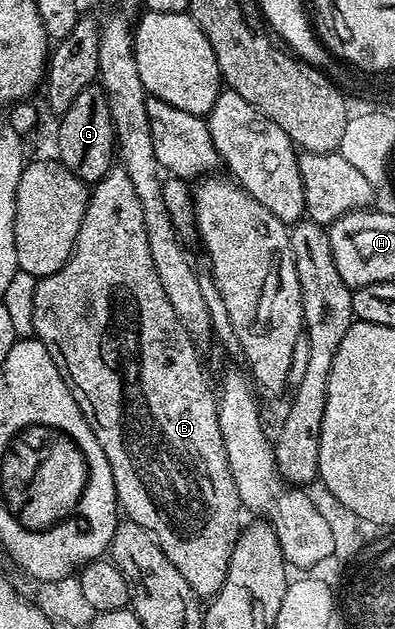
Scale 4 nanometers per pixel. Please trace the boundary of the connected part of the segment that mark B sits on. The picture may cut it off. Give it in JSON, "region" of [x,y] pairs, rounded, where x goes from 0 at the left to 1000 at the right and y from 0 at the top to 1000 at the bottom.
{"region":[[[306,262],[281,266],[278,273],[256,288],[225,299],[213,351],[203,351],[203,370],[192,370],[187,399],[177,404],[175,415],[142,434],[104,439],[94,445],[81,510],[84,531],[122,555],[142,587],[152,587],[152,599],[162,599],[162,612],[172,612],[243,701],[253,701],[253,714],[263,714],[263,727],[273,727],[306,817],[327,830],[354,835],[372,847],[387,851],[405,873],[415,873],[415,879],[435,892],[435,898],[446,898],[446,905],[466,911],[466,924],[476,924],[494,946],[542,948],[557,930],[567,930],[567,917],[577,911],[577,892],[587,886],[592,862],[603,857],[608,843],[608,830],[603,831],[608,801],[552,674],[547,615],[544,610],[532,610],[522,583],[501,566],[509,564],[504,553],[481,541],[481,533],[466,523],[456,504],[446,504],[446,491],[435,491],[435,479],[425,479],[425,466],[415,466],[415,453],[405,450],[405,434],[395,431],[395,420],[385,415],[385,396],[375,393],[365,332],[354,332],[354,313],[344,313],[344,300],[334,296],[334,286],[324,281],[316,266]]]}

